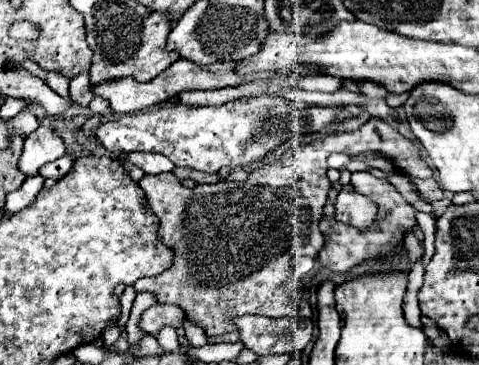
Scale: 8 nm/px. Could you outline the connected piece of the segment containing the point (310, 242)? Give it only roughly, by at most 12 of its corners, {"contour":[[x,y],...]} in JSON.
{"contour":[[392,125],[290,147],[242,181],[138,183],[172,267],[140,279],[208,337],[310,319],[330,153],[432,177]]}

